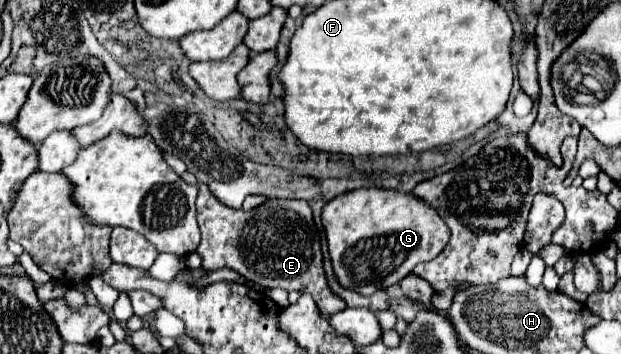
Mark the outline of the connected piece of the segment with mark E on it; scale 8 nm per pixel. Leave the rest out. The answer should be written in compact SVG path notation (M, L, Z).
M198 183L198 189L200 189L200 193L196 199L196 207L198 207L198 225L202 231L202 241L200 241L200 247L196 249L196 253L202 257L202 267L206 267L206 271L230 267L230 269L236 269L238 273L242 273L242 277L246 277L254 285L260 285L266 289L282 287L286 291L296 289L302 293L310 293L314 297L314 301L318 303L320 311L326 315L332 315L332 313L346 309L346 303L338 295L334 295L328 287L326 273L322 267L320 231L316 229L316 225L312 221L312 209L306 201L268 199L260 207L254 207L250 211L242 211L242 209L232 209L232 207L220 203L212 195L208 185Z

